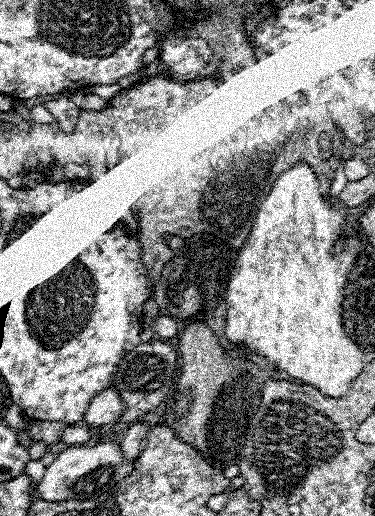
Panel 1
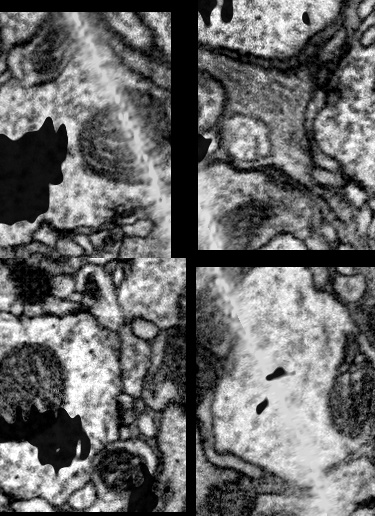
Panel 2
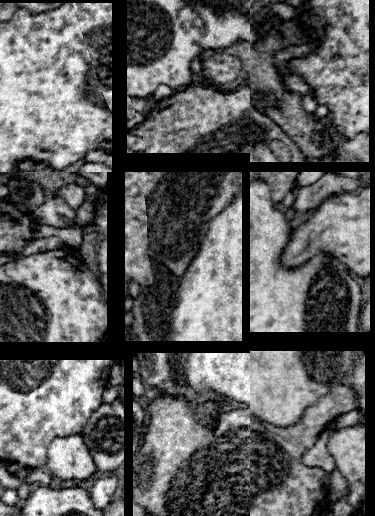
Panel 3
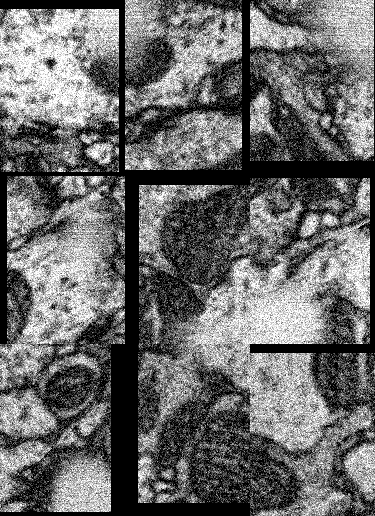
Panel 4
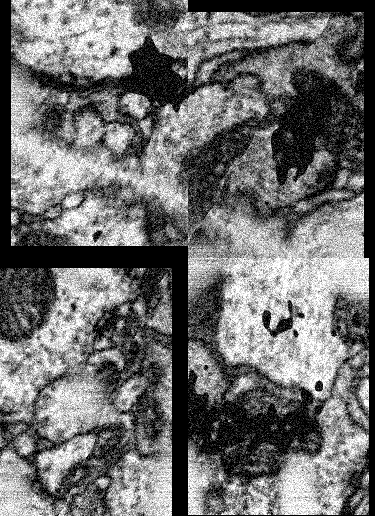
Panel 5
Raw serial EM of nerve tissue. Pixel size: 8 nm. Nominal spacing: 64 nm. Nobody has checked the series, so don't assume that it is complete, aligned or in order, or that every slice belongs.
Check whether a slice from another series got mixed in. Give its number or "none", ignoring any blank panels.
none

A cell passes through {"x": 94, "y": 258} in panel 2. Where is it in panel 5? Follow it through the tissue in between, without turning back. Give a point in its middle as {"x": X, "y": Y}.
{"x": 119, "y": 137}

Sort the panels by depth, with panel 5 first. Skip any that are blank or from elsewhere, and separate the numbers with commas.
5, 4, 3, 1, 2

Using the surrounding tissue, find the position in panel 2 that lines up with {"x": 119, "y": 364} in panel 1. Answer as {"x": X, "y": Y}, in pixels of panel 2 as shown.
{"x": 95, "y": 457}

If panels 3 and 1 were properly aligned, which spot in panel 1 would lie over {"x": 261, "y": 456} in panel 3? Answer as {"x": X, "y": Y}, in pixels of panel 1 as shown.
{"x": 314, "y": 432}

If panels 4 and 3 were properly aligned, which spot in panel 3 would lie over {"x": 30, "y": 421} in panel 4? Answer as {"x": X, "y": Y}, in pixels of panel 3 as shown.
{"x": 74, "y": 463}

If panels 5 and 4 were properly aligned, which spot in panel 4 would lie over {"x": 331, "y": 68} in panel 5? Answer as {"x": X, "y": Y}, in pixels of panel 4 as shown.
{"x": 305, "y": 108}

